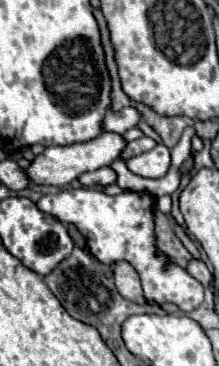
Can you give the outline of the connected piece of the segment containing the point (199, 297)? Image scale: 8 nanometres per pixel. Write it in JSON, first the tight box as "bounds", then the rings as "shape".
{"bounds":[37,188,203,312],"shape":[[[67,188],[57,194],[45,194],[37,208],[45,214],[59,218],[61,222],[75,224],[85,236],[91,254],[101,264],[115,264],[127,260],[141,276],[145,296],[157,304],[177,304],[183,312],[195,310],[203,302],[203,284],[189,276],[179,264],[171,262],[169,256],[157,250],[155,236],[155,196],[149,192],[121,192],[117,196],[107,196],[93,188]]]}

